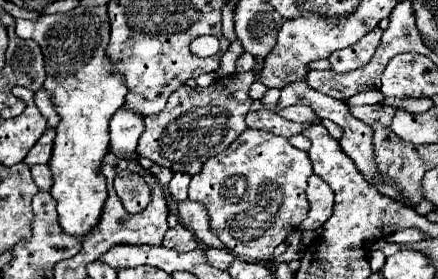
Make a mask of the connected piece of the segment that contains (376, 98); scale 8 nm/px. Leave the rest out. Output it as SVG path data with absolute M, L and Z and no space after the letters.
M356 94L346 104L358 106L358 104L382 104L382 102L384 102L384 94Z

